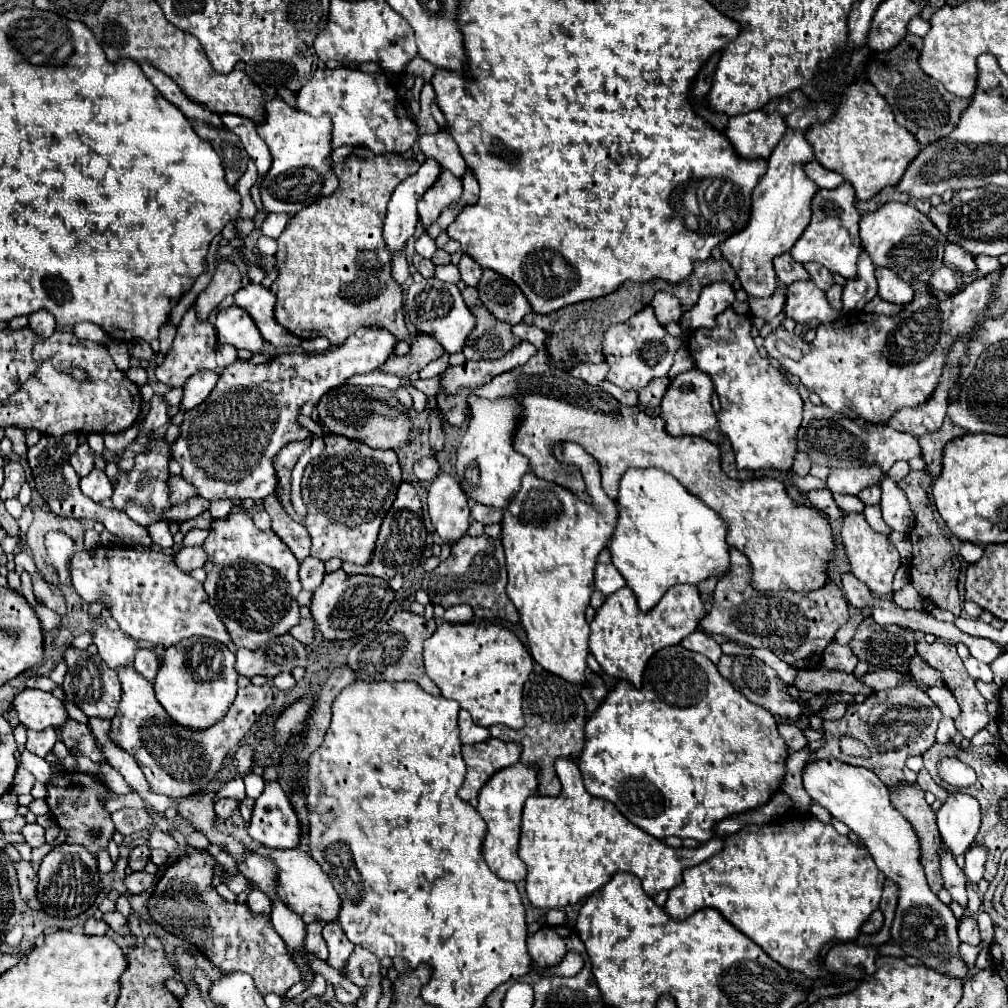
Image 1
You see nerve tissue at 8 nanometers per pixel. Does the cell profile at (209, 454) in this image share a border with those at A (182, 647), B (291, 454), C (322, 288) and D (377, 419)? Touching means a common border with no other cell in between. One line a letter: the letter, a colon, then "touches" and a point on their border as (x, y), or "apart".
A: apart
B: touches (276, 456)
C: touches (367, 326)
D: touches (327, 392)

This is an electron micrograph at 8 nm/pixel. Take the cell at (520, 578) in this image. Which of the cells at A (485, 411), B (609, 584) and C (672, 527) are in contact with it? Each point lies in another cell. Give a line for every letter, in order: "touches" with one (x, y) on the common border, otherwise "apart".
A: touches (517, 491)
B: touches (594, 576)
C: touches (615, 524)

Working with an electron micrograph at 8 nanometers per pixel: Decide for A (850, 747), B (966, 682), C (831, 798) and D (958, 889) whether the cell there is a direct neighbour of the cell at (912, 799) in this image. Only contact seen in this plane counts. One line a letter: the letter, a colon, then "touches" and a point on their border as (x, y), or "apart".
A: apart
B: apart
C: touches (918, 842)
D: touches (940, 868)

